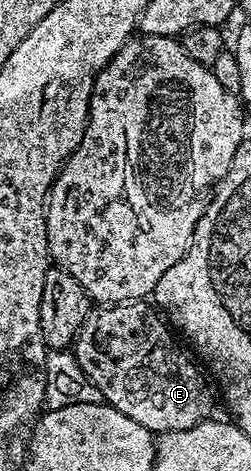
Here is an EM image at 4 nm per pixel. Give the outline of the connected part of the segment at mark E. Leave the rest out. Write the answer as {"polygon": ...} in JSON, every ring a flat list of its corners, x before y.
{"polygon":[[140,299,102,306,91,311,84,326,78,331,72,351,80,370,84,370,84,374,96,386,99,397,116,410,120,410,120,414,128,414,132,422,140,422,140,426,155,434,188,430,203,420,211,419,214,396,210,393,211,381,207,373,202,373,197,368,199,365,195,357,181,343,178,345,173,335,175,336,175,333,164,319,163,313,153,303]]}

